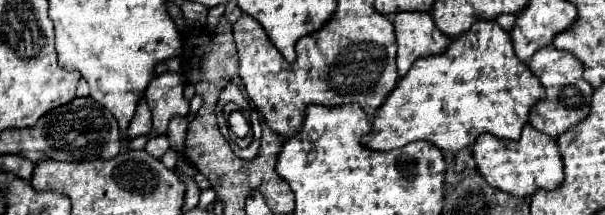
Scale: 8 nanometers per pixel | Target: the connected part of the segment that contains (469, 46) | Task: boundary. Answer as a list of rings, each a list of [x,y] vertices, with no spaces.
[[[477,22],[469,32],[451,40],[445,54],[427,56],[415,62],[405,78],[397,84],[397,88],[389,94],[385,104],[377,110],[373,120],[373,130],[363,136],[363,146],[369,150],[393,150],[401,148],[415,140],[429,140],[439,150],[461,150],[471,146],[477,136],[493,134],[503,140],[519,140],[523,126],[529,122],[529,110],[535,102],[543,100],[543,86],[531,70],[519,58],[515,58],[515,50],[511,50],[511,36],[495,22]]]

